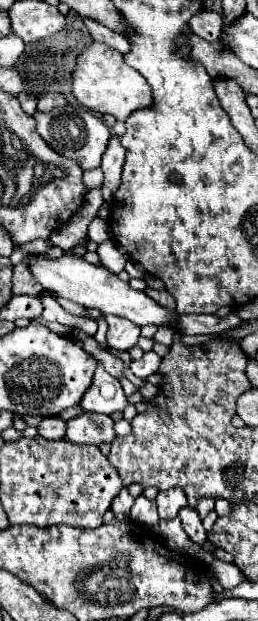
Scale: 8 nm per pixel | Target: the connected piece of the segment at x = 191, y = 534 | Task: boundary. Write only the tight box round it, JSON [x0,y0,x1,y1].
[179,507,207,545]

